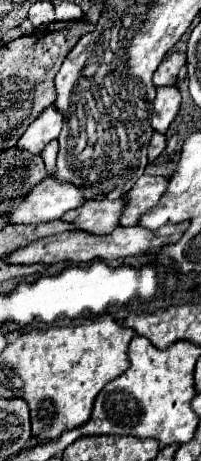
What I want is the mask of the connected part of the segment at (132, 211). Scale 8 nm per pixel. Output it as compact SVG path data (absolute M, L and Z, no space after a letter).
M164 176L138 178L138 182L126 194L128 206L120 218L120 226L136 226L140 222L140 216L158 204L162 194L166 192L166 186L168 186L168 178Z

